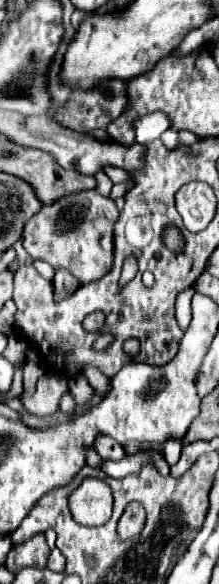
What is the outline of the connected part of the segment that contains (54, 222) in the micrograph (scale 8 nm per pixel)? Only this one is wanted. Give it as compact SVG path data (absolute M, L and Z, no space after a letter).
M97 190L69 194L49 206L43 206L25 224L25 250L33 258L41 258L55 268L69 270L81 284L99 280L113 260L113 224L119 210L111 198L101 196Z

